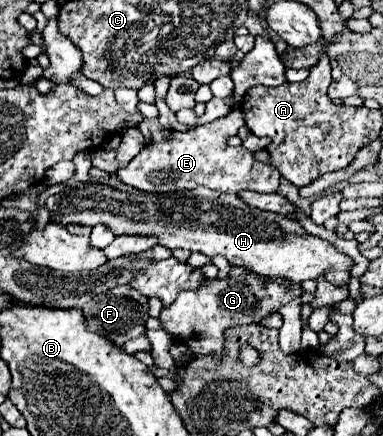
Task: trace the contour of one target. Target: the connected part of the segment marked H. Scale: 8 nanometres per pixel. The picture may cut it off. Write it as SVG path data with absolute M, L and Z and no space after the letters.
M97 178L97 184L93 180L77 182L71 186L71 190L49 196L45 202L45 208L55 218L55 222L63 224L63 226L67 226L67 224L85 224L85 226L105 224L117 236L119 234L155 236L159 240L159 244L169 250L185 248L191 252L201 252L205 256L225 256L231 266L243 266L243 268L249 268L255 274L263 274L263 276L285 276L293 282L303 282L309 278L317 280L319 274L325 274L329 282L333 282L333 284L339 282L336 283L337 286L345 285L347 283L340 282L343 280L349 282L349 272L353 266L351 258L337 252L337 248L331 242L305 232L305 228L299 224L297 218L251 208L237 194L221 194L221 192L213 192L213 190L209 190L207 196L203 196L201 190L151 194L151 192L143 192L133 186L127 186L117 178Z

